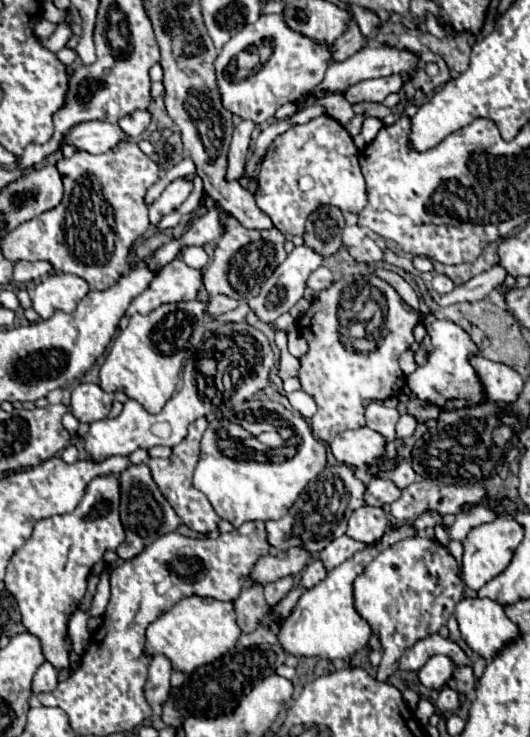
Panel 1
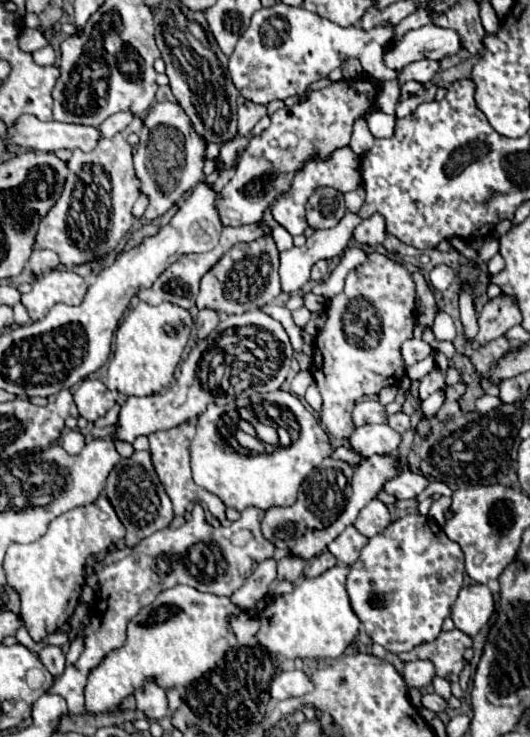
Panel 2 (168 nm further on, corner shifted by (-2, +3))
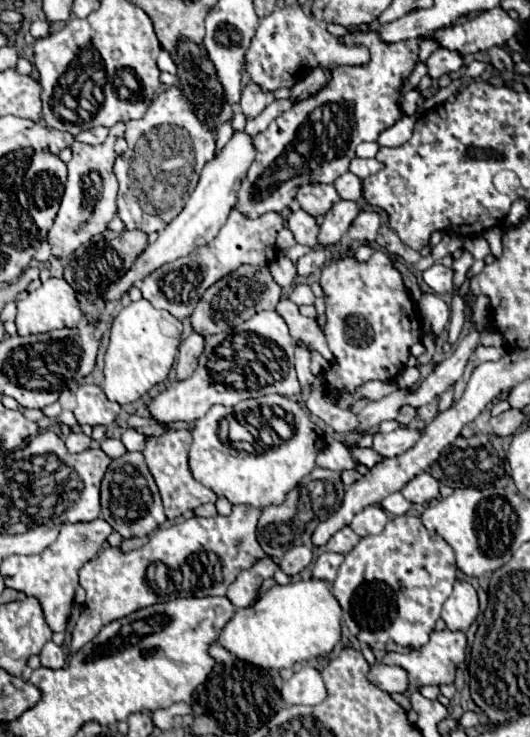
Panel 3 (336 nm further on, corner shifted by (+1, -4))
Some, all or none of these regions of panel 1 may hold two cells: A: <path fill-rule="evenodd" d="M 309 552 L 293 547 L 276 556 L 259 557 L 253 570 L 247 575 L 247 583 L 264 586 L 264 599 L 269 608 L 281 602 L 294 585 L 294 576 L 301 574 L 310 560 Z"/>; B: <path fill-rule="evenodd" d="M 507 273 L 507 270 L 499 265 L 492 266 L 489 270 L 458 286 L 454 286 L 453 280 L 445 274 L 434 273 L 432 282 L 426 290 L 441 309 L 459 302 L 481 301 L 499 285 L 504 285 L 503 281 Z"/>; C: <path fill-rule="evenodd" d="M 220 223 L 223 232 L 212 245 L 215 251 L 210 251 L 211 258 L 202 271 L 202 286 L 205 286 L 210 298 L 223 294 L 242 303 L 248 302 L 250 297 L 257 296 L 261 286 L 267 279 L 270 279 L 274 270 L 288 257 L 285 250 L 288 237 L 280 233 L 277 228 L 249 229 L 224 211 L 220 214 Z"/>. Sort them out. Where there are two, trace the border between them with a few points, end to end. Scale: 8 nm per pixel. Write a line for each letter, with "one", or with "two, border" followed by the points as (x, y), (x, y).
A: two, border (293, 576), (282, 576), (264, 586)
B: two, border (428, 286), (440, 293), (450, 292), (454, 286)
C: one

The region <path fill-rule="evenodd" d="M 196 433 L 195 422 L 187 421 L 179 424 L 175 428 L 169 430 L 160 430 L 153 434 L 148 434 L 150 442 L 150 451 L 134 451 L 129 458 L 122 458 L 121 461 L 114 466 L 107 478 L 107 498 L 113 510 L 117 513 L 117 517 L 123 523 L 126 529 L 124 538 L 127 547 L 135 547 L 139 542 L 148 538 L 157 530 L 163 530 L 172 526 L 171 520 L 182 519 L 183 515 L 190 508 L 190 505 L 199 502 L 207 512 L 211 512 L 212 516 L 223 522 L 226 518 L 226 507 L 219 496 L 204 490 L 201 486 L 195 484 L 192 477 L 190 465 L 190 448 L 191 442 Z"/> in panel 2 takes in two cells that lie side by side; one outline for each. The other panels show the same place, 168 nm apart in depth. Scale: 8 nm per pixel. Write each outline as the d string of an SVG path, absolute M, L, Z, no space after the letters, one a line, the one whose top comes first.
M187 421L184 424L175 426L175 428L148 434L152 464L161 485L165 489L165 493L171 499L175 518L182 519L185 512L190 508L190 505L199 502L207 512L211 512L212 516L223 522L226 518L226 507L221 498L195 484L192 477L190 448L195 433L195 422Z
M134 451L129 458L121 457L121 461L111 470L106 482L105 492L109 503L126 529L124 540L127 547L137 546L157 530L172 526L171 520L176 520L171 499L165 493L154 470L150 451Z

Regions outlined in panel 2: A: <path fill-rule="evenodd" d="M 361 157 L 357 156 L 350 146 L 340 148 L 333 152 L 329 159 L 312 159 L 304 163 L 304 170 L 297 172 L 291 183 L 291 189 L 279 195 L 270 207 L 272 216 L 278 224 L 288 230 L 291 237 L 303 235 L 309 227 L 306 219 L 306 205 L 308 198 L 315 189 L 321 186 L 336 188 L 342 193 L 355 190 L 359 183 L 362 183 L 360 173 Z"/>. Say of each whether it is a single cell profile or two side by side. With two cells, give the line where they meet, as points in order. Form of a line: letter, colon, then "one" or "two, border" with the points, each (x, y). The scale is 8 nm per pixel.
A: one

